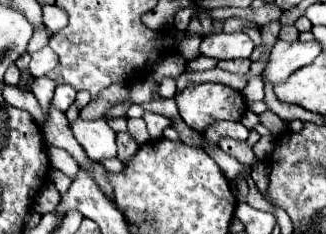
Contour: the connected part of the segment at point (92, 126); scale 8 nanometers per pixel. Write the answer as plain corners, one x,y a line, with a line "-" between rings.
77,119
69,125
73,129
73,135
81,143
81,147
87,151
87,155
101,163
105,159
117,157
117,143
115,143
115,131
107,125
105,119
97,121
83,121

